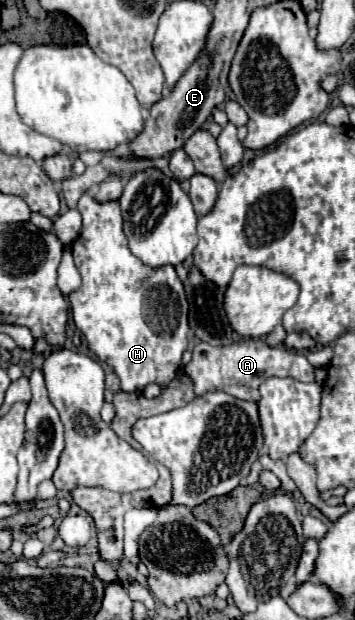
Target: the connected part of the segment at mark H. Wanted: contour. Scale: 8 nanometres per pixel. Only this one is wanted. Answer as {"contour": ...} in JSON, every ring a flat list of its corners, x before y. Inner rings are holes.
{"contour":[[88,192,78,200,82,228,72,242,74,264,82,276,82,286,68,294,76,328,86,336,88,348,114,368,124,392,142,392,144,386,158,382,166,386,182,370,182,352,188,346,188,302,184,300,182,282,172,266,150,268,128,250,128,238,122,228,120,204,116,200,98,202]]}

